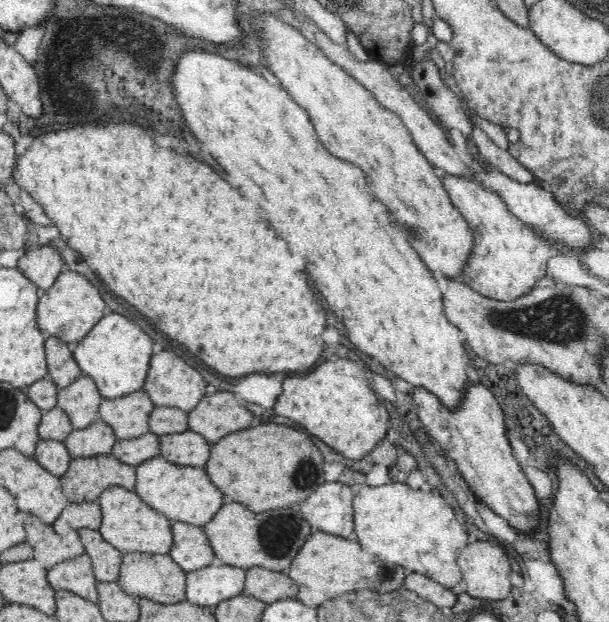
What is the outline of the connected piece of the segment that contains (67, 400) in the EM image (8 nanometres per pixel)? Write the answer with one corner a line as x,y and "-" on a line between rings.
84,375
56,393
57,407
67,413
74,429
88,428
100,420
99,404
103,399
95,382

